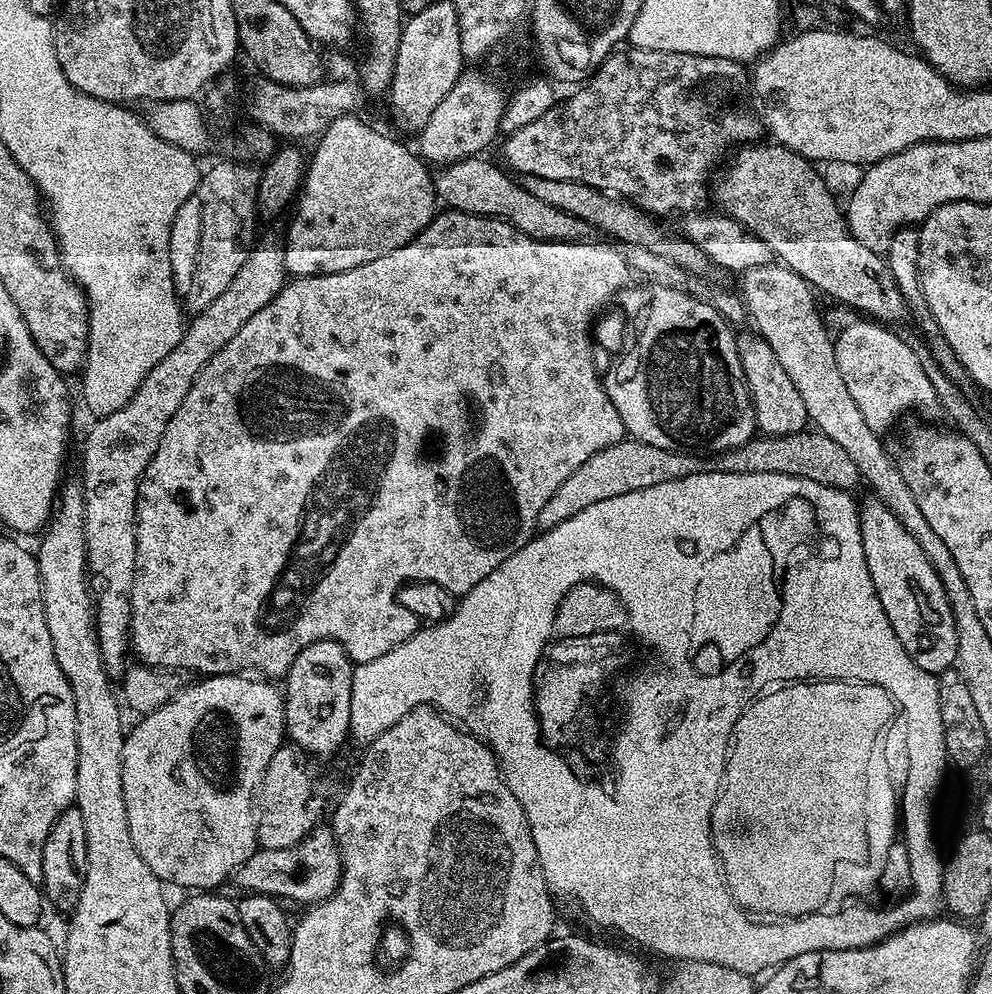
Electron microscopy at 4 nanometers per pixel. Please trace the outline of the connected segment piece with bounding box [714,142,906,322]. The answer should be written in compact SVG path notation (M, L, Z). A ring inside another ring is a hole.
M756 143L737 147L732 165L724 173L719 173L720 181L717 184L715 181L714 184L714 200L720 203L719 211L730 219L744 224L749 232L753 232L758 239L766 242L775 259L807 280L817 293L825 292L826 295L857 308L860 314L867 314L884 322L900 320L906 316L904 298L894 278L888 273L887 259L881 253L868 249L862 242L852 239L845 213L841 209L840 212L836 209L836 200L832 197L831 190L824 185L823 178L812 169L815 168L813 161L804 159L782 144ZM784 224L800 225L793 232L784 232Z

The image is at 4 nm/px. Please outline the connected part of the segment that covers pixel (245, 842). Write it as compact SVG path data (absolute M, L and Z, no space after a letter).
M225 674L223 676L209 675L201 684L192 684L176 693L168 703L158 710L147 713L137 722L124 737L122 750L122 794L126 802L126 818L130 826L130 838L134 842L134 850L142 854L142 862L154 870L154 874L165 885L177 884L188 890L216 890L224 879L235 872L258 851L257 827L258 812L254 807L254 797L259 793L263 775L270 762L276 758L276 751L286 740L284 731L284 694L275 683L264 678L251 680L248 674Z

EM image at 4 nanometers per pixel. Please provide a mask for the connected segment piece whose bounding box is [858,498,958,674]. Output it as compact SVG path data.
M873 498L861 503L858 511L868 573L874 582L878 602L882 602L886 618L890 618L894 634L898 634L898 642L902 642L910 658L914 658L922 670L933 674L945 672L956 663L958 634L952 606L930 558L883 500Z

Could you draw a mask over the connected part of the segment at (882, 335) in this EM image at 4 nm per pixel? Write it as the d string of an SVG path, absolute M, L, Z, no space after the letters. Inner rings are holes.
M860 318L860 321L848 325L840 336L838 334L834 342L835 358L843 381L867 424L877 432L890 427L912 406L924 412L939 407L934 387L920 363L918 350L887 328L879 321Z

